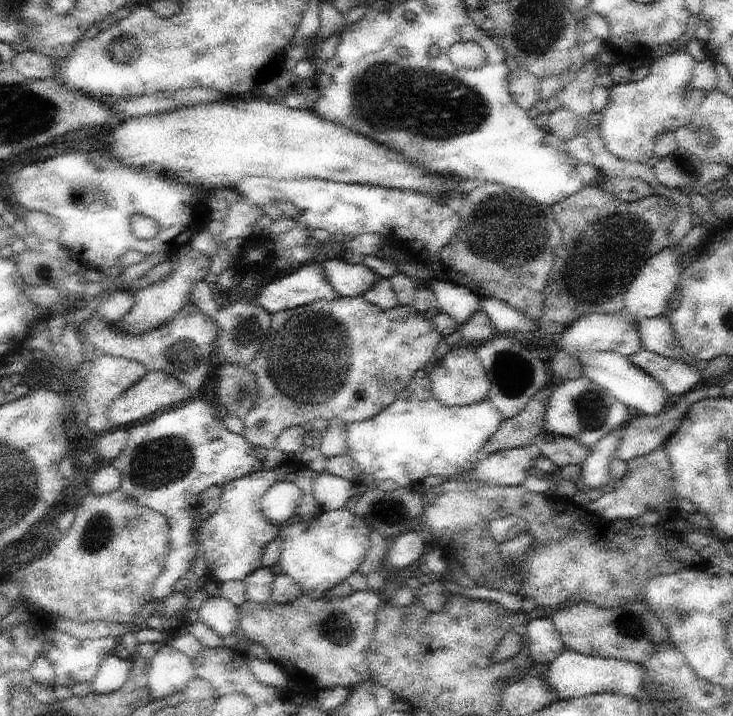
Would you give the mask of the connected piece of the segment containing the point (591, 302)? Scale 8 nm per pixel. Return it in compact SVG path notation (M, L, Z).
M586 186L551 208L564 238L546 284L543 314L538 318L539 328L548 335L562 334L570 324L591 313L608 316L621 313L625 309L625 293L632 280L652 256L670 247L670 230L676 224L679 206L674 200L655 193L642 198L640 202L624 202L604 192L599 186Z

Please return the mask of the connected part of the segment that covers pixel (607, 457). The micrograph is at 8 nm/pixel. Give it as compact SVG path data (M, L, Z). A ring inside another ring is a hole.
M622 424L614 432L602 438L590 452L588 459L581 465L580 486L586 490L600 489L610 482L610 466L617 460L618 448L628 424Z

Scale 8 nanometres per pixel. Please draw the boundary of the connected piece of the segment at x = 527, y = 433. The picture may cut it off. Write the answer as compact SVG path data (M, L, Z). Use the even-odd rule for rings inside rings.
M552 381L540 390L517 416L504 419L482 452L489 455L507 449L529 446L536 436L545 433L546 404L552 394Z

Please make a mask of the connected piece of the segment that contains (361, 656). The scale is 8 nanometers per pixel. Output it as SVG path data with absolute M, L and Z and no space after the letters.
M370 588L342 598L332 596L332 598L310 599L300 595L287 604L271 600L264 604L256 604L248 600L239 607L239 628L242 628L250 640L258 642L259 646L264 646L273 662L277 663L288 674L289 680L298 686L314 692L335 687L348 688L351 691L360 682L371 678L367 660L368 648L375 638L377 617L385 601L383 594Z

